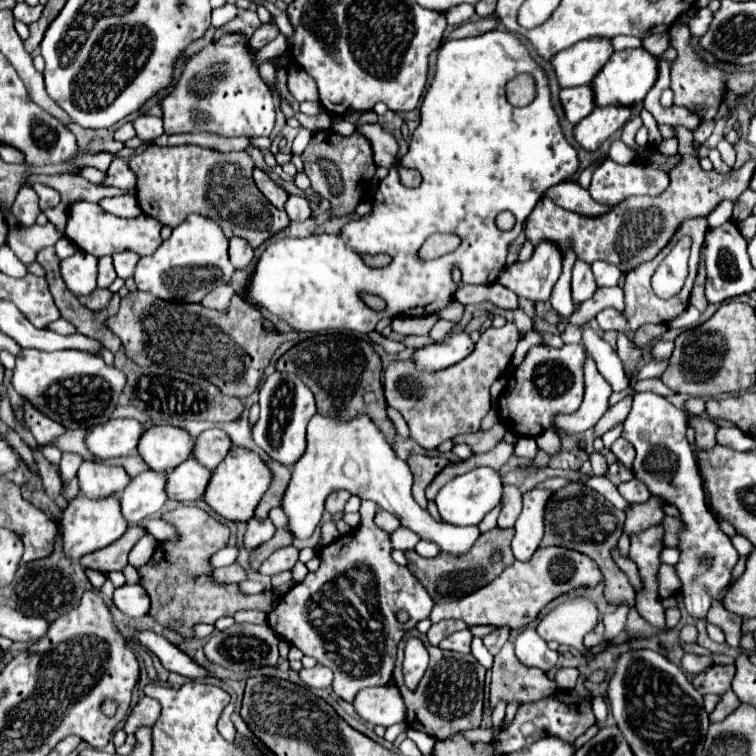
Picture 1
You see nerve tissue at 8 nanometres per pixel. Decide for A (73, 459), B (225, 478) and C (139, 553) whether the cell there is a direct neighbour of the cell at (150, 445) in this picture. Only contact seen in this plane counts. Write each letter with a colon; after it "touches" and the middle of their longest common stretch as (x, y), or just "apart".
A: apart
B: apart
C: apart

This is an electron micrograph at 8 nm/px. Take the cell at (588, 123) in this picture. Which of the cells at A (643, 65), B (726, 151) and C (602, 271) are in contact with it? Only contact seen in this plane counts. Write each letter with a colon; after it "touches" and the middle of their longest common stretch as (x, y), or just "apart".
A: touches (615, 105)
B: apart
C: apart

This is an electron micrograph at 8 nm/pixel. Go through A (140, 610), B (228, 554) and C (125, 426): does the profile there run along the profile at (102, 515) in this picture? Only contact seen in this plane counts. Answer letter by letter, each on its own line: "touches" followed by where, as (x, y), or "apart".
A: apart
B: apart
C: apart

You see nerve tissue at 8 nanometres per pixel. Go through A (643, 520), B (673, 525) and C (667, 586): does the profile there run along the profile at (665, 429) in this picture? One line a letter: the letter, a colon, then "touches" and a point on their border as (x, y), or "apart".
A: touches (659, 496)
B: touches (680, 531)
C: touches (678, 578)

